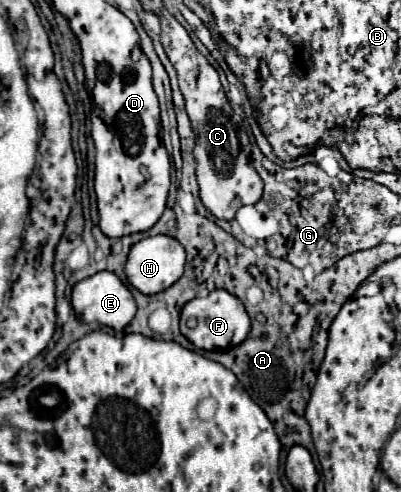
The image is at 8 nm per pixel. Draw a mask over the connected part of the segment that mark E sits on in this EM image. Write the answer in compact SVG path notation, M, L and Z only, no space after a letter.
M97 272L95 276L89 276L73 286L73 296L71 296L73 310L81 322L97 322L101 326L113 328L113 330L123 330L135 316L137 304L129 292L129 288L113 274L113 272Z

